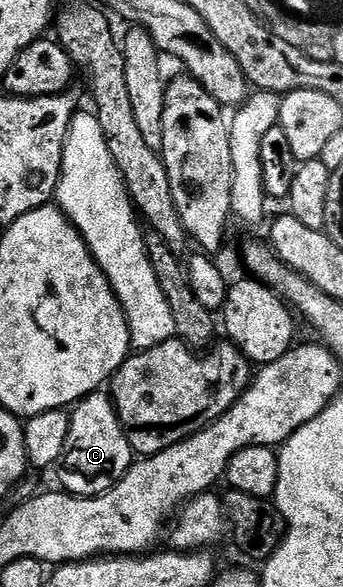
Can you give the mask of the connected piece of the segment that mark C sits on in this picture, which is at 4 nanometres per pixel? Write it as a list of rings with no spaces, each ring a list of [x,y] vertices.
[[[100,390],[84,397],[75,405],[69,420],[70,430],[56,468],[59,487],[73,496],[100,496],[120,481],[134,463],[127,432],[121,426],[111,397]]]

